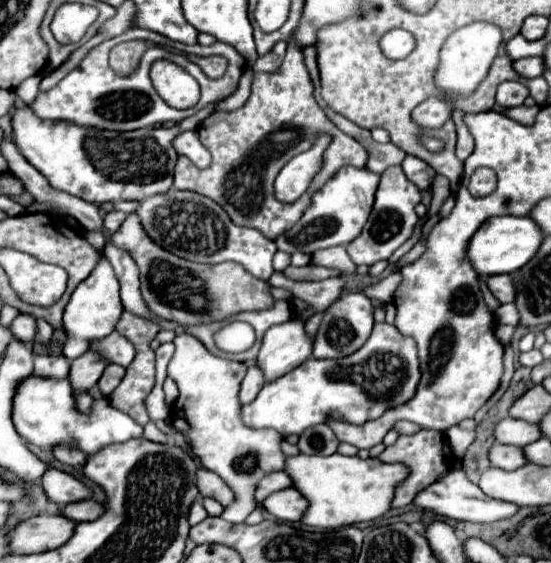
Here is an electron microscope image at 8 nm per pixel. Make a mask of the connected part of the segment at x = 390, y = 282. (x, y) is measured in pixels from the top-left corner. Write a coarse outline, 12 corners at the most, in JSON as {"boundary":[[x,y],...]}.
{"boundary":[[390,273],[382,283],[362,287],[360,291],[382,303],[392,301],[400,275]]}

